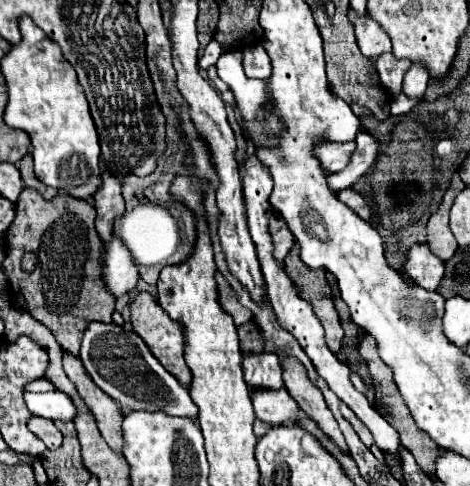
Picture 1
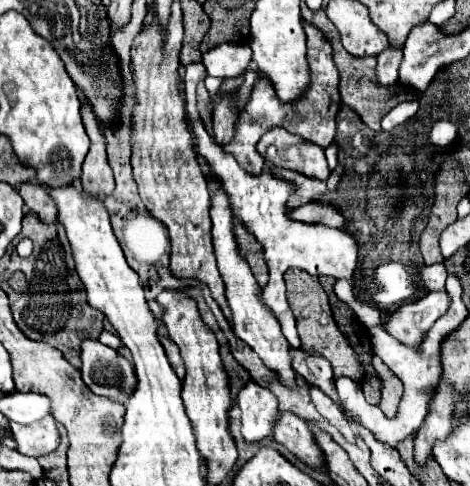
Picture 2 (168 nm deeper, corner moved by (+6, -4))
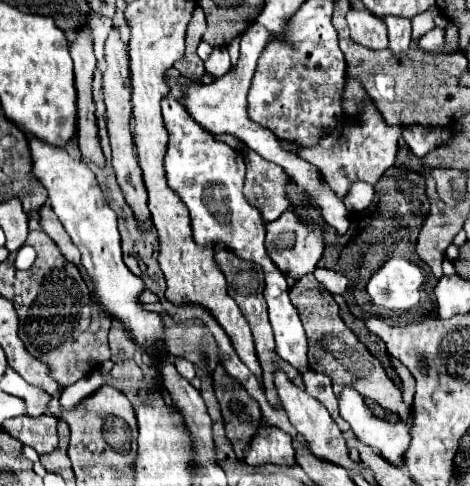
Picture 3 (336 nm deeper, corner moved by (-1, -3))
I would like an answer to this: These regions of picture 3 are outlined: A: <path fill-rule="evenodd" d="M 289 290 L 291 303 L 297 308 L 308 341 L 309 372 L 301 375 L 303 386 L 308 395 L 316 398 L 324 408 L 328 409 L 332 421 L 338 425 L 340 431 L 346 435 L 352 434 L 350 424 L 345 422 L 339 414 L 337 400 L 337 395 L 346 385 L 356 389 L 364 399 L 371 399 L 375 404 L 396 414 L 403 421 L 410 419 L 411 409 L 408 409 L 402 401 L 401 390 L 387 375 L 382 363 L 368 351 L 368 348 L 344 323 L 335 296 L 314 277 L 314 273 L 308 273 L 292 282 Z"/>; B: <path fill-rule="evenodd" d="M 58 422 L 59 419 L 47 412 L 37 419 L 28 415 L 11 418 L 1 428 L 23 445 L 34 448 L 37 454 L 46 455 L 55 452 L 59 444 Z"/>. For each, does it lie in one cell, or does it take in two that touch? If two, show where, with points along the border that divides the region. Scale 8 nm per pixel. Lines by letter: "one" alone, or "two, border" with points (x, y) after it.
A: two, border (309, 370), (313, 369), (323, 373), (331, 381), (332, 390), (336, 395)
B: one

